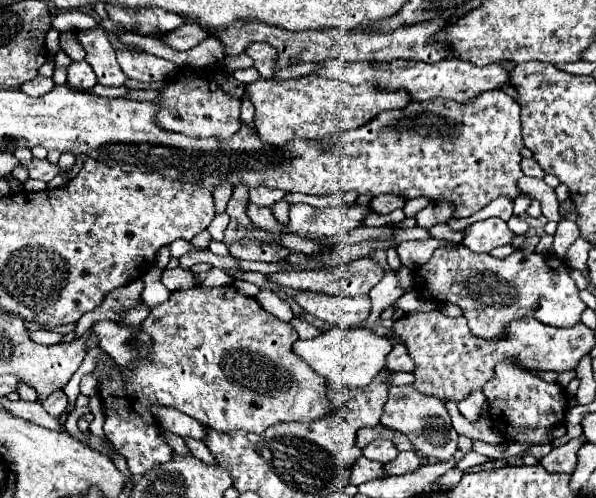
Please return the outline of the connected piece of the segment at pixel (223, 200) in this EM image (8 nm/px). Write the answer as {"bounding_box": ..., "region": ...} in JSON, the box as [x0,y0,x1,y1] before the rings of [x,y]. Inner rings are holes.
{"bounding_box":[213,182,233,213],"region":[[[223,182],[213,190],[216,213],[225,212],[232,191],[233,187],[228,182]]]}

